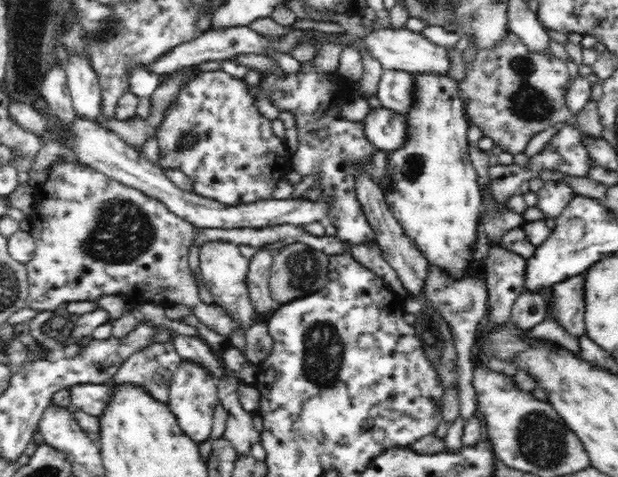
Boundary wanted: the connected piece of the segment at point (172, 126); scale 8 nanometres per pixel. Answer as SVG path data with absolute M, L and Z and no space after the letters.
M222 70L216 71L214 76L207 75L206 73L200 73L198 78L193 79L185 85L181 91L181 95L177 99L177 103L173 105L173 109L167 111L167 119L163 121L163 125L159 127L157 131L157 143L159 144L159 150L161 157L159 158L158 164L164 169L179 169L183 171L191 185L193 185L192 192L199 196L209 198L211 200L218 201L219 203L236 206L236 205L247 205L252 202L259 200L266 200L273 198L273 191L275 186L293 169L292 158L293 156L289 153L289 149L285 139L281 139L271 126L272 119L265 117L258 109L255 109L252 104L252 97L248 94L248 87L246 83L239 78L233 78L231 75L223 72Z

